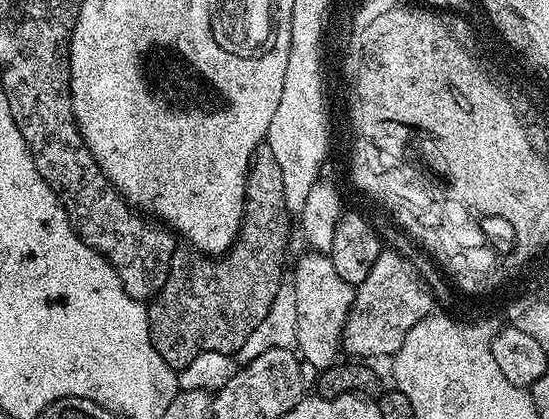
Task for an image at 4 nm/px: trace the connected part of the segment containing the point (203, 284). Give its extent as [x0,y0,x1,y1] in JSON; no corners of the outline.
[147,145,293,369]

